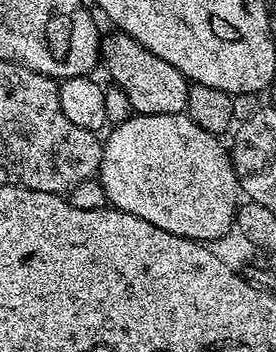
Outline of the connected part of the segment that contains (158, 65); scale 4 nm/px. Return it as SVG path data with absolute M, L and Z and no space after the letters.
M115 30L101 40L100 59L106 63L106 71L110 74L109 82L113 86L124 89L128 101L132 101L132 109L139 115L181 115L185 112L190 83L168 61L156 57L156 53L148 53L140 41L128 37L123 31Z

